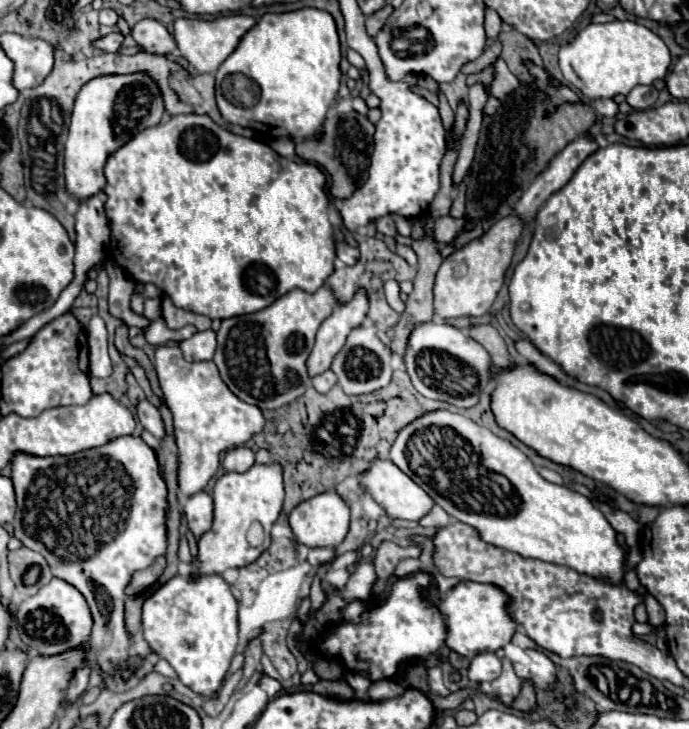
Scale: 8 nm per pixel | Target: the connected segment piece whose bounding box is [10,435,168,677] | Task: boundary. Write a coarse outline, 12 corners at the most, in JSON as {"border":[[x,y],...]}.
{"border":[[138,435],[14,453],[14,537],[88,601],[122,667],[126,587],[166,553],[166,483]]}

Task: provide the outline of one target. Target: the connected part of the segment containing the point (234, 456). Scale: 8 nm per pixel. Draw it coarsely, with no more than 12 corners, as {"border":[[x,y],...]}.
{"border":[[248,447],[226,451],[222,467],[244,473],[254,465],[254,453]]}

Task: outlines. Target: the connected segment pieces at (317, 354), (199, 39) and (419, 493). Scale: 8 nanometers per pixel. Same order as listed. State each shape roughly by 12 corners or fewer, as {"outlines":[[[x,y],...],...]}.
{"outlines":[[[366,291],[320,325],[306,361],[310,377],[330,369],[348,333],[364,321]],[[248,15],[176,19],[174,39],[198,73],[214,73],[256,25]],[[392,461],[362,485],[390,519],[420,521],[434,499]]]}

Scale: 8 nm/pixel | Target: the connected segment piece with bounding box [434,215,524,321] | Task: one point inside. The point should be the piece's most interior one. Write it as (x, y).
(466, 285)

